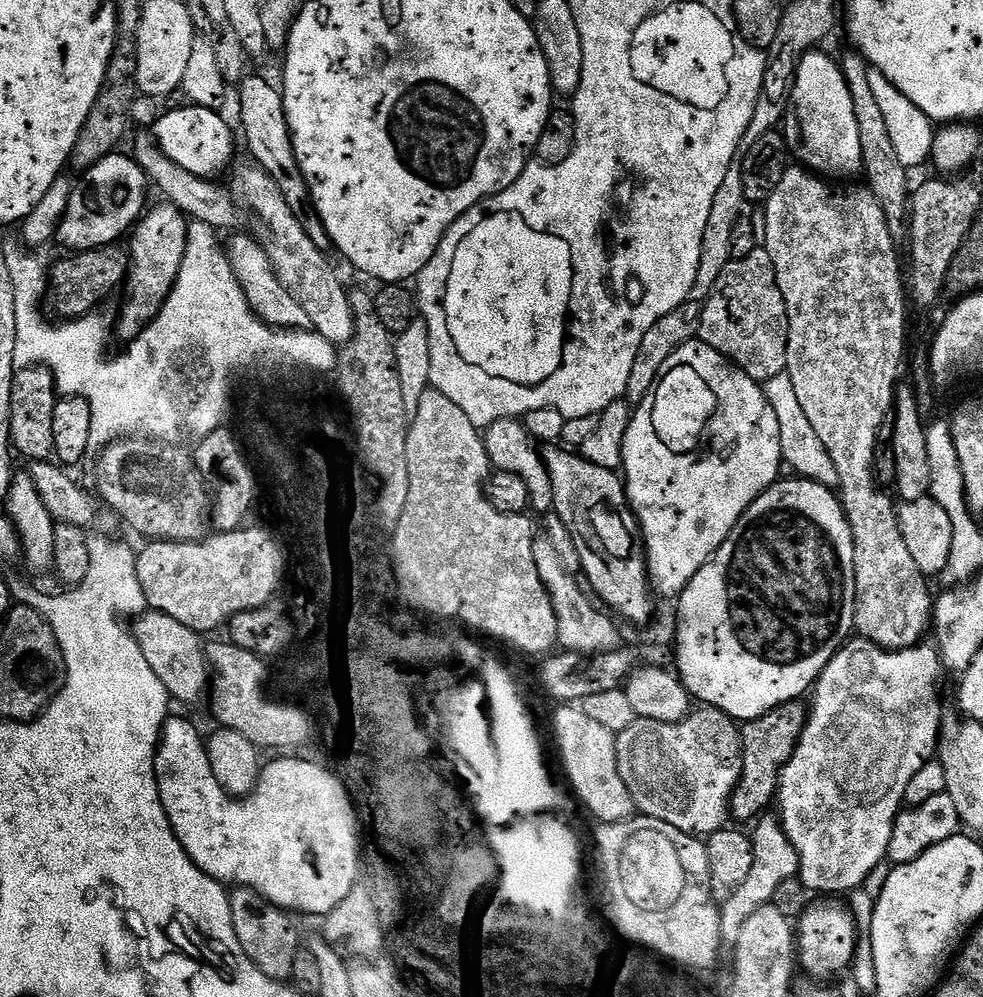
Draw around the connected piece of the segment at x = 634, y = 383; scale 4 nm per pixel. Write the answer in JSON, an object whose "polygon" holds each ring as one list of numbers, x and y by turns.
{"polygon":[[733,162,728,168,722,186,718,186,718,194,714,194,714,206,710,206,706,234,702,234,702,258,698,262,698,278,694,282,691,298,681,308,675,308,670,314,666,314,666,318,658,318,658,322,654,322,654,326,650,326,650,330,646,330,646,336,637,348,634,364,628,367,630,378,626,396,629,401,644,400,648,391,654,386,666,358,670,358,670,354,674,354,674,350,697,339,700,330,701,302,708,299,708,295,712,293,714,282,718,282,722,270,726,270,726,266,732,260,730,242,734,238,734,226,738,226,741,216,745,215,746,208,744,207,746,207,746,201,742,186,742,163]]}

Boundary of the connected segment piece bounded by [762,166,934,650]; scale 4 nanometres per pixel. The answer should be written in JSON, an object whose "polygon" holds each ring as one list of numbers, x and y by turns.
{"polygon":[[790,166,786,174,782,174,782,182,778,182,778,190,770,194,770,198,763,205,764,224,762,220,762,244,768,249,770,258,774,262,774,270,778,278,778,286,782,290,782,298,788,307,788,349,786,369,790,382,794,382,794,391,806,413,806,419,814,426,818,438,822,438,822,446,830,453,834,466,838,470,838,492,844,512,848,515,848,521,852,527,854,538,854,570,856,571,856,627,855,631,865,640,873,640,880,648,899,650,901,648,917,647,929,635,932,622,932,610,934,607,933,593,928,593,929,581,923,572,914,566,914,558,910,558,910,550,902,538,902,530,896,513,897,505,892,504,889,494,883,487,876,484,875,478,875,452,876,432,882,426,882,422,889,419,894,408,896,390,900,376,900,363,905,363,906,348,904,352,904,327,908,320,904,317,904,300,906,304,906,280,902,275,902,260,896,257,897,241,890,234,890,226,886,222,886,214,882,210,880,200,874,198,874,194,863,183,858,182,833,182,823,175,817,174,803,166]]}

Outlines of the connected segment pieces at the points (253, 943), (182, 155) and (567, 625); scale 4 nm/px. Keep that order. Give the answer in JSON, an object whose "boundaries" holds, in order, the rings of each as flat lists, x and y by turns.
{"boundaries":[[[233,887,228,901,234,934,238,934,238,942,242,942,246,958,250,958,250,962,254,962,254,966,258,966,258,970,262,970,262,974,271,980,287,981,294,970,294,954,302,951,302,936,300,940,300,932,292,921,295,919,285,909,274,906,252,888]],[[187,107,176,108,173,112,165,111,160,116,154,127,156,144,162,150,162,154,166,154,170,162,182,166,182,170,190,170,190,174,203,180,212,180,232,160,232,128,220,117,221,113,215,108]],[[544,538,537,539,534,546,534,566,538,566,538,574,554,606,554,614,558,618,556,642,563,651,595,654,615,652,621,647,620,632,615,624,617,621,603,607,595,608,591,605,590,597,583,593,581,581,579,579,576,581,564,569,564,564,560,561,559,550]]]}

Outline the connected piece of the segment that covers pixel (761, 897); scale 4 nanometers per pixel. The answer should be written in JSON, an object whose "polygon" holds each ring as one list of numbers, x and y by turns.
{"polygon":[[771,814,763,815,752,830,751,838,754,846,754,863,750,868,750,875,731,895,723,901,720,914,721,943,728,948,734,948,738,942,739,931,747,918,762,906,771,903,773,894,778,886,786,879,795,877,800,869,800,855,790,843,788,835,783,830,779,819]]}

